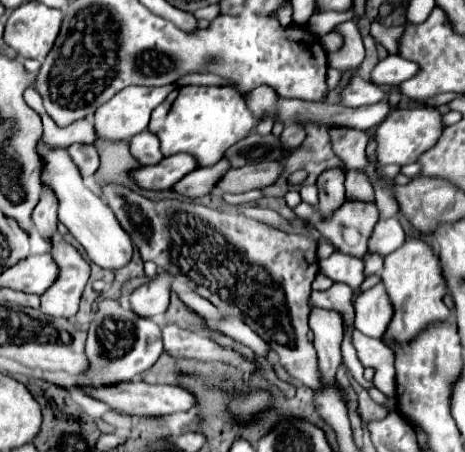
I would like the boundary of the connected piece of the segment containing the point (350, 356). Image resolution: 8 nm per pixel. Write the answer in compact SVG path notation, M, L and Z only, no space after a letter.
M351 329L351 331L345 335L345 339L343 339L341 343L342 363L346 366L351 376L362 387L369 389L374 385L372 382L365 381L363 377L364 367L357 357L357 353L355 353L353 345L351 345L351 333L353 333L353 329Z

